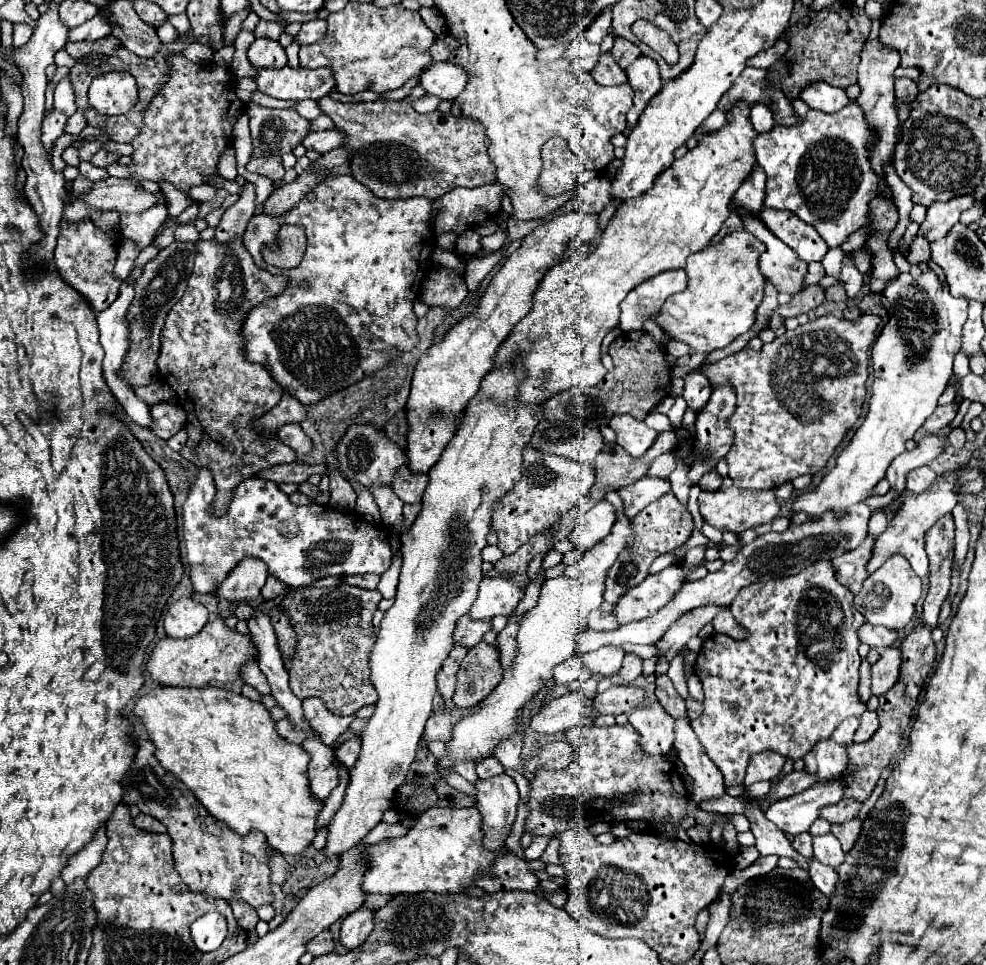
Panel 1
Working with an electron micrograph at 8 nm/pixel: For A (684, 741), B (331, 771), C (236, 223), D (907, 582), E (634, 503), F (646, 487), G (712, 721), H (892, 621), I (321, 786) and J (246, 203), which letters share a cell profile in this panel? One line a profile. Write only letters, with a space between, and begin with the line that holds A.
A
B I
C J
D H
E F
G

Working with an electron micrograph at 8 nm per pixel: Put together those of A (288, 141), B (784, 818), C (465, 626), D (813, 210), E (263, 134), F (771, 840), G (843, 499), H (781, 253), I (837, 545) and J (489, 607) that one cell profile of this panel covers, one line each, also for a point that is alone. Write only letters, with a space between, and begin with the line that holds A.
A E
B
C
D
F
G
H
I
J

